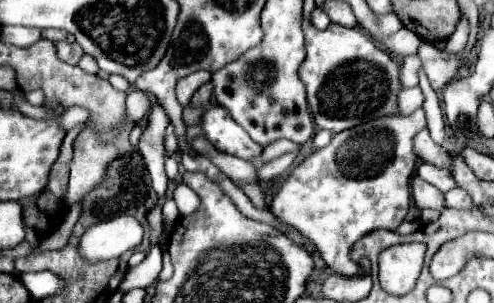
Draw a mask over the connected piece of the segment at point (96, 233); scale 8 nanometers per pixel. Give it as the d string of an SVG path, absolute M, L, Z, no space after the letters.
M118 216L90 226L80 238L80 254L88 262L112 260L126 250L138 248L142 242L142 226L134 216Z

